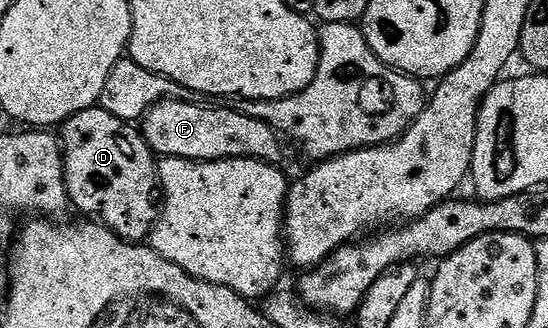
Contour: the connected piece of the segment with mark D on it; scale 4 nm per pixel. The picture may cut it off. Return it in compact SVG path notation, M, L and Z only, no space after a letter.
M97 105L86 109L82 113L78 113L74 117L66 120L58 131L58 138L64 149L64 180L68 189L68 197L73 208L77 207L81 211L81 216L91 217L93 220L99 221L116 234L119 239L124 239L127 243L144 243L151 236L152 230L155 229L160 221L162 214L161 204L158 202L158 159L157 156L148 147L148 142L144 139L143 134L139 130L136 131L131 122L114 117L114 113L106 113L104 108Z

